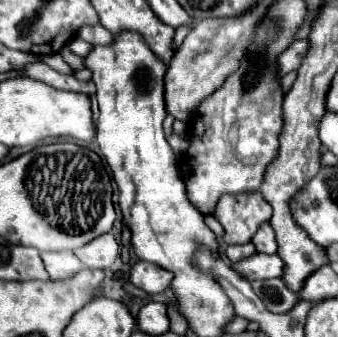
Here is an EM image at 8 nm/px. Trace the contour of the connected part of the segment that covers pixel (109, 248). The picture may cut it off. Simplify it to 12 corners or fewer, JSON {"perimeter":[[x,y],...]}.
{"perimeter":[[111,232],[75,250],[87,268],[111,268],[119,246]]}

